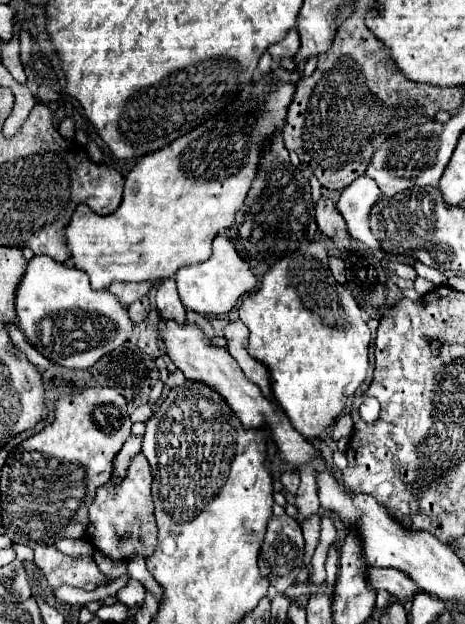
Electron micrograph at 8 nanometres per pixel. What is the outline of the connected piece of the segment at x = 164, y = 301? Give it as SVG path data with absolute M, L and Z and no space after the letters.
M165 279L157 287L157 309L163 319L175 319L177 323L185 323L185 307L177 295L175 279Z

